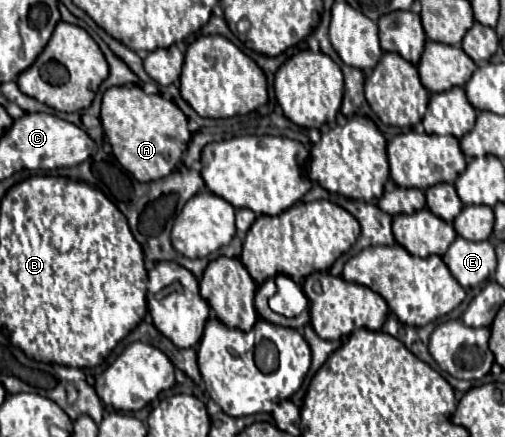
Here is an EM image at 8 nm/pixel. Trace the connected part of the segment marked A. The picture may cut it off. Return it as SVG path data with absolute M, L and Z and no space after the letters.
M113 86L103 94L101 124L115 158L137 182L151 182L171 174L191 140L187 118L175 102L165 100L161 94L149 96L137 86Z

